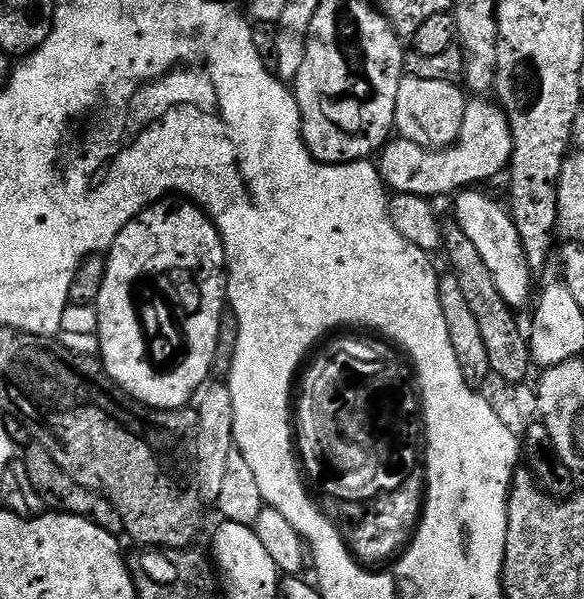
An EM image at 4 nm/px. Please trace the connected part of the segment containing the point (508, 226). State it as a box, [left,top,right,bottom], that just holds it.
[454,188,533,312]

